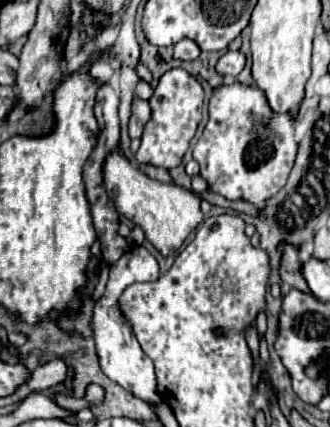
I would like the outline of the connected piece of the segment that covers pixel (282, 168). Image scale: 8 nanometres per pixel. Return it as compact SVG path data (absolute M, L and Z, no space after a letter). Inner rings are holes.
M239 82L217 86L209 100L207 126L193 148L209 188L229 200L247 200L255 206L275 196L285 186L297 156L295 120L291 112L273 112L265 92L255 86Z

